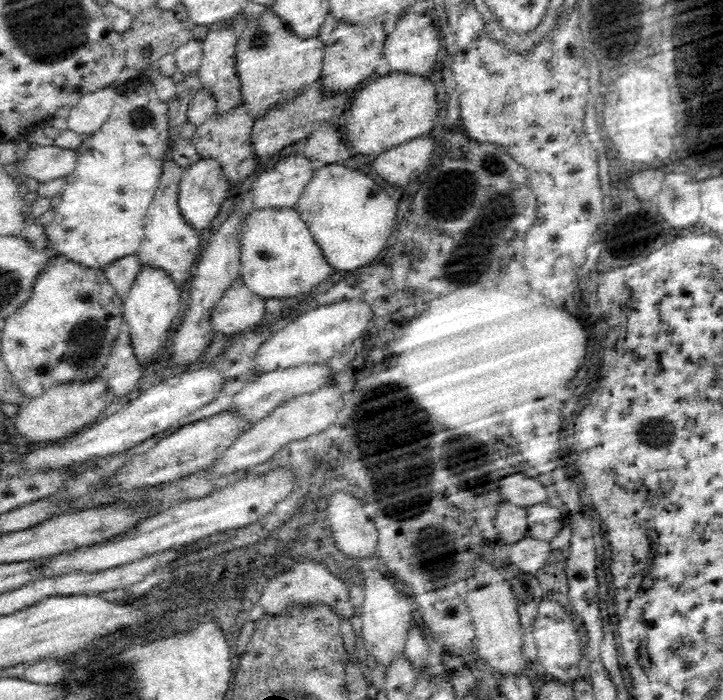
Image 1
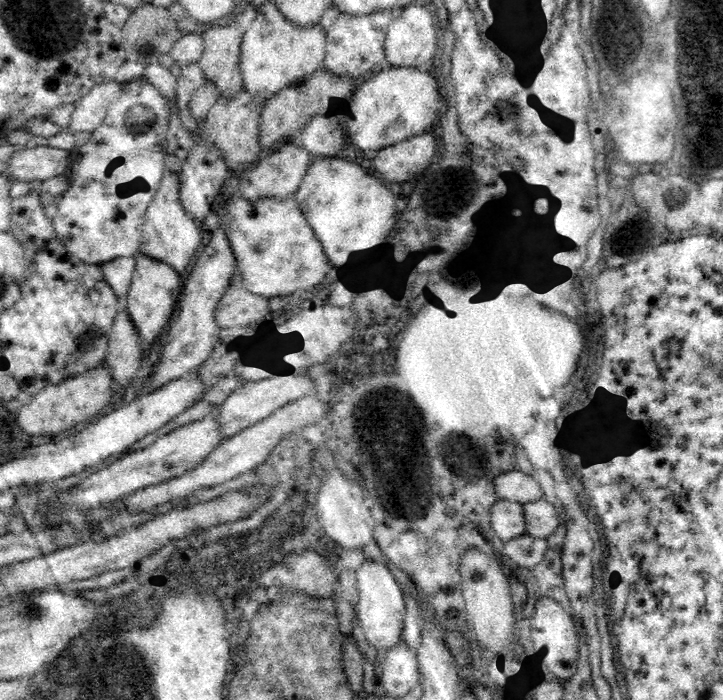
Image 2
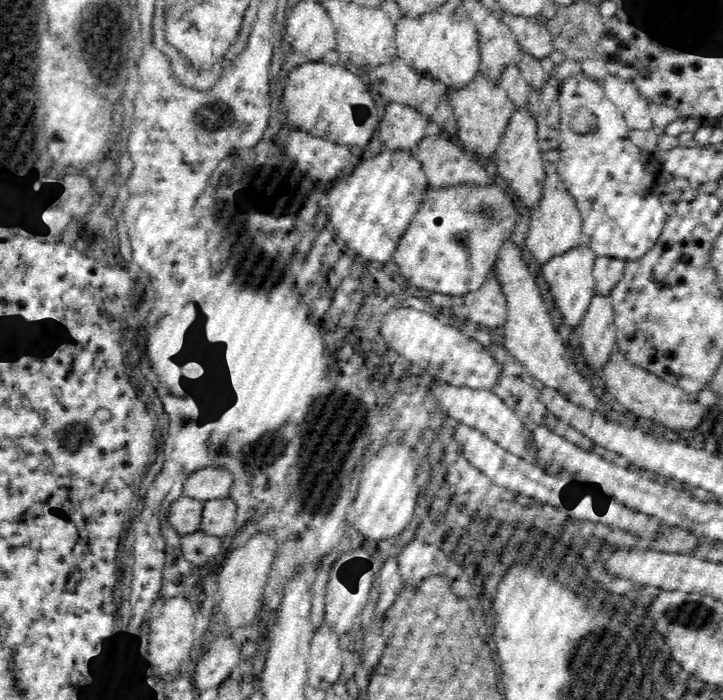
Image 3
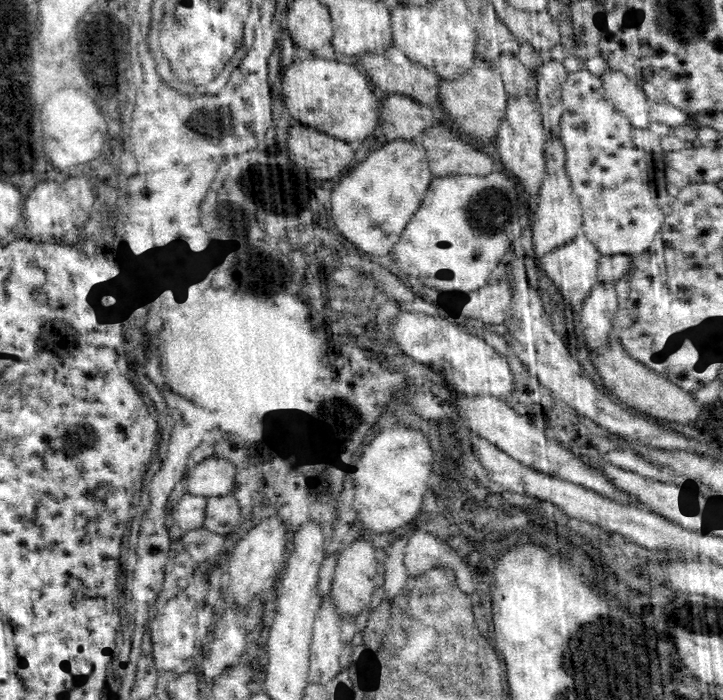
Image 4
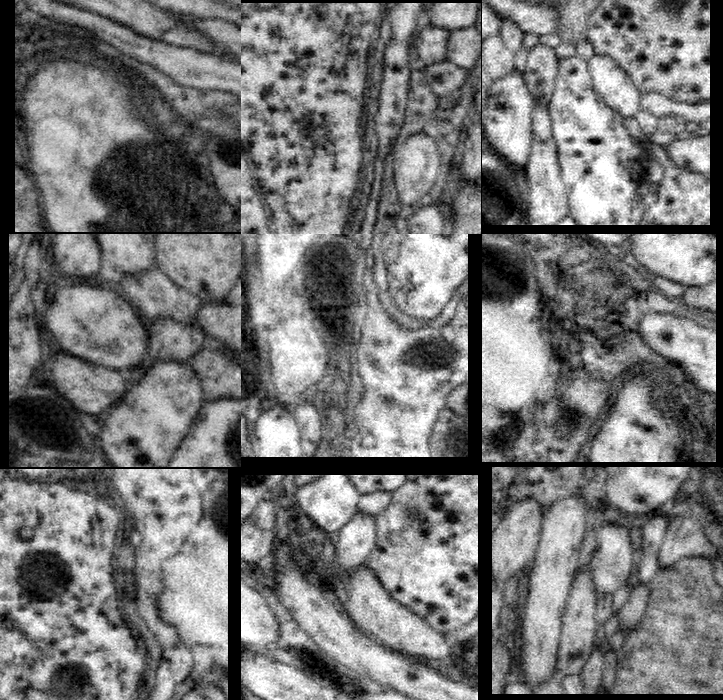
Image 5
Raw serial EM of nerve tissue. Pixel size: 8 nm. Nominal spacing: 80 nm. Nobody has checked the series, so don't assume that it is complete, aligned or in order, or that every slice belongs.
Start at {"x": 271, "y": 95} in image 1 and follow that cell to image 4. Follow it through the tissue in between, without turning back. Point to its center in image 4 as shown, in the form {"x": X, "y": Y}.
{"x": 442, "y": 37}

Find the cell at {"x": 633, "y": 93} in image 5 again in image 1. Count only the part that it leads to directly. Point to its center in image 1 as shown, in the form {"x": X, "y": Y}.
{"x": 86, "y": 118}

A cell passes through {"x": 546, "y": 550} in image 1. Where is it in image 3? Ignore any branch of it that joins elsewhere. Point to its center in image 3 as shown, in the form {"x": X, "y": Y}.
{"x": 199, "y": 547}

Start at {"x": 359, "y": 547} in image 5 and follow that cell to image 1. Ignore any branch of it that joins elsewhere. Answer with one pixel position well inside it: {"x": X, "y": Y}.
{"x": 123, "y": 372}

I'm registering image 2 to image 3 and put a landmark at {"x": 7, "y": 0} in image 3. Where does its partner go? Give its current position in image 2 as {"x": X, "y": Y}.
{"x": 715, "y": 0}

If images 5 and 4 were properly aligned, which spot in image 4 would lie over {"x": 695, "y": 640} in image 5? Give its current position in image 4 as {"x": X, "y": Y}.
{"x": 445, "y": 647}

